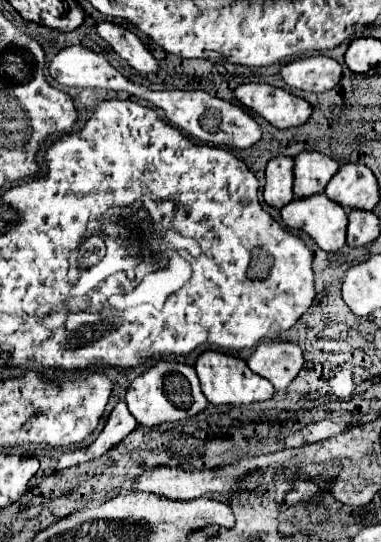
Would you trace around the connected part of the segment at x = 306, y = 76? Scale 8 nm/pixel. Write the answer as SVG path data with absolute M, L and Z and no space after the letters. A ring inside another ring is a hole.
M316 54L306 58L296 58L282 66L282 80L304 92L324 92L338 84L342 76L342 68L336 60Z

